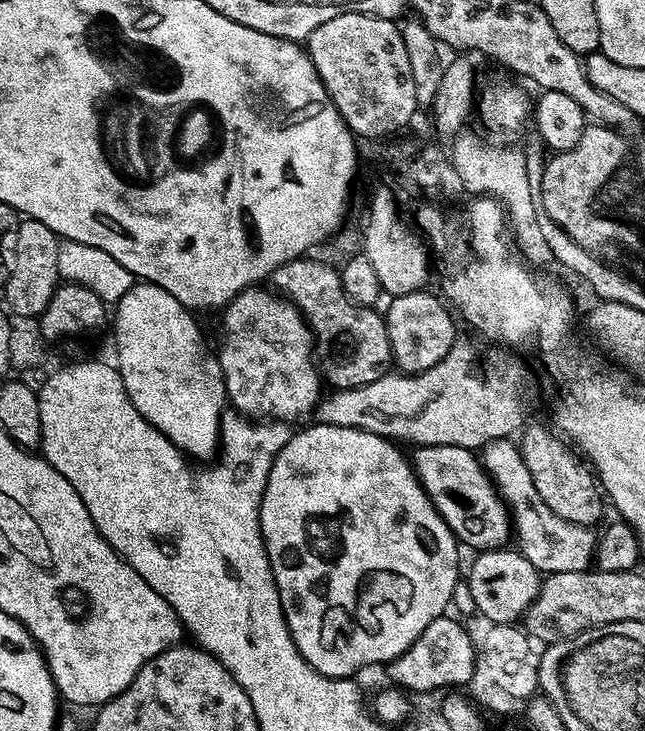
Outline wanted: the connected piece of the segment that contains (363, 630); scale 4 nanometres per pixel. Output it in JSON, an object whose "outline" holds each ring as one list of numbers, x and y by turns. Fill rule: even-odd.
{"outline":[[317,422,313,428,304,428,301,432,293,431,289,435,286,446,282,446,282,450,274,458,269,484,262,494,260,529,264,535,266,554,292,641,298,646,302,658,306,658,306,662,314,666,314,670,327,676,352,678,357,675,355,672,362,671,367,664,384,666,398,659,420,637,422,630,430,626,434,618,449,611,448,603,456,592,456,579,459,576,461,579,462,576,461,549,456,536,448,529,448,523,438,514,438,510,432,505,432,499,420,485,420,479,416,476,415,467,410,463,409,457,407,460,396,448,399,447,393,441,361,428,330,426]]}

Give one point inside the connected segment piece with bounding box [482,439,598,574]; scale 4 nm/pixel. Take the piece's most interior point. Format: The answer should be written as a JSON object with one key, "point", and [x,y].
{"point":[551,544]}

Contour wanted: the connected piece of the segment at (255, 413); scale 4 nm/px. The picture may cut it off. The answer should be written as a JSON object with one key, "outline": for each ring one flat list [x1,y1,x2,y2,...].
{"outline":[[264,286,245,288,224,305,224,333,220,336,218,359,224,375,224,391,231,407,239,415,260,422,293,422,319,405,322,399,322,376,314,359,314,333,308,321,291,300,272,292,267,292]]}

